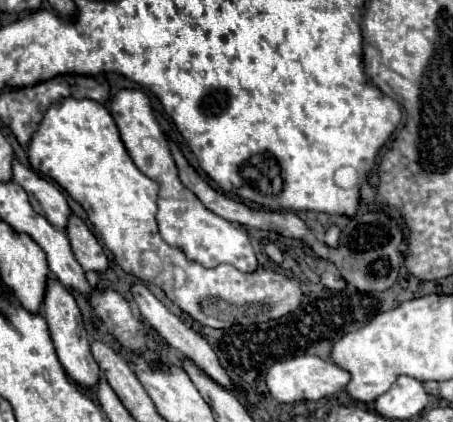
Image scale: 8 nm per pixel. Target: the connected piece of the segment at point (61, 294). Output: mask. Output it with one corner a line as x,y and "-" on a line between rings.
48,278
42,308
44,308
44,318
48,322
54,346
56,346
56,354
58,354
66,374
72,380
76,380
78,384
92,388
100,378
100,368
98,368
98,364
96,364
96,360
94,360
94,356
90,352
90,340
88,340
86,326
84,326
84,318
82,318
82,314
78,310
78,304
76,304
72,292
68,288
64,288
58,280

